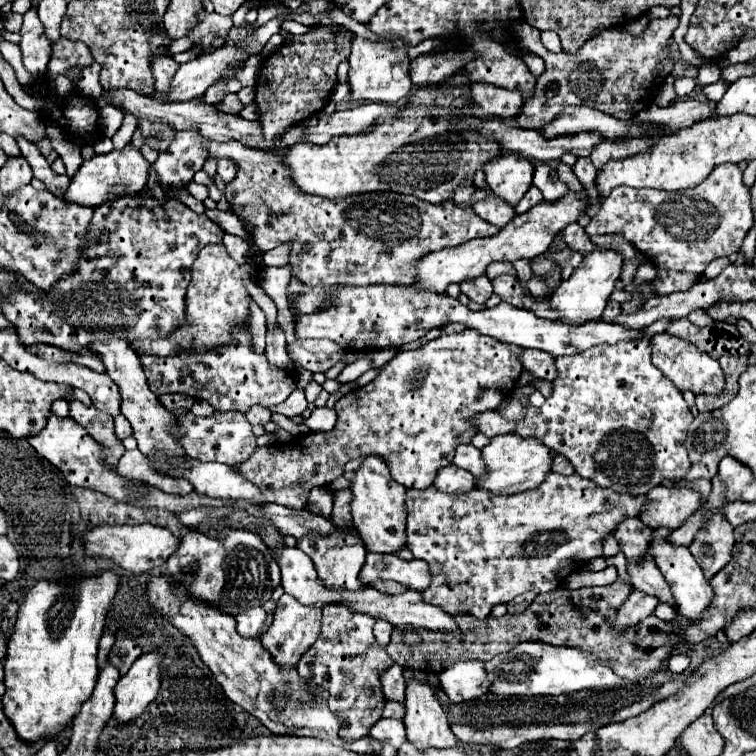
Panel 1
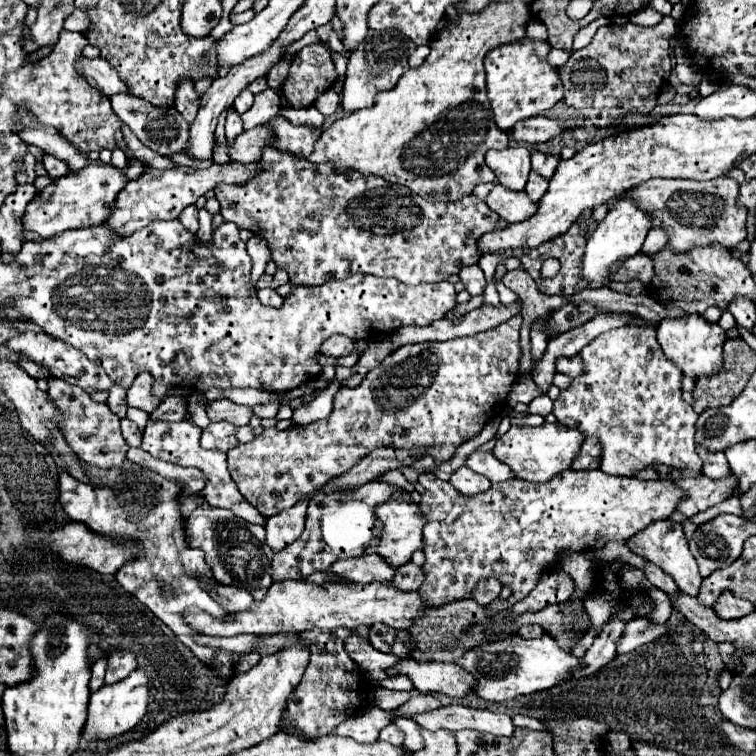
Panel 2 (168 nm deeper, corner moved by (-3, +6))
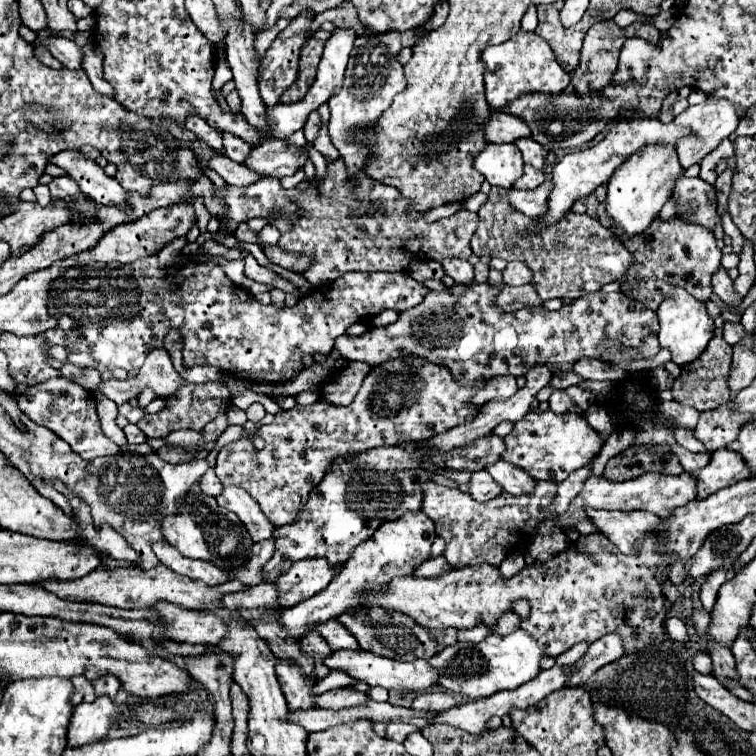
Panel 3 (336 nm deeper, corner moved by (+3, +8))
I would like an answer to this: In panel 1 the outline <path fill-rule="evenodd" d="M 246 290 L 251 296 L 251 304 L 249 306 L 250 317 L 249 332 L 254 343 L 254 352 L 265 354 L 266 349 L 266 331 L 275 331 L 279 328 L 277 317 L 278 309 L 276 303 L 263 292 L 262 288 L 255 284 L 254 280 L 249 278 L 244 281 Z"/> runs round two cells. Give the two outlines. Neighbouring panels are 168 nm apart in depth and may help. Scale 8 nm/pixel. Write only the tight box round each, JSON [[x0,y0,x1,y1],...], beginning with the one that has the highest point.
[[244,278,279,331],[249,300,267,354]]

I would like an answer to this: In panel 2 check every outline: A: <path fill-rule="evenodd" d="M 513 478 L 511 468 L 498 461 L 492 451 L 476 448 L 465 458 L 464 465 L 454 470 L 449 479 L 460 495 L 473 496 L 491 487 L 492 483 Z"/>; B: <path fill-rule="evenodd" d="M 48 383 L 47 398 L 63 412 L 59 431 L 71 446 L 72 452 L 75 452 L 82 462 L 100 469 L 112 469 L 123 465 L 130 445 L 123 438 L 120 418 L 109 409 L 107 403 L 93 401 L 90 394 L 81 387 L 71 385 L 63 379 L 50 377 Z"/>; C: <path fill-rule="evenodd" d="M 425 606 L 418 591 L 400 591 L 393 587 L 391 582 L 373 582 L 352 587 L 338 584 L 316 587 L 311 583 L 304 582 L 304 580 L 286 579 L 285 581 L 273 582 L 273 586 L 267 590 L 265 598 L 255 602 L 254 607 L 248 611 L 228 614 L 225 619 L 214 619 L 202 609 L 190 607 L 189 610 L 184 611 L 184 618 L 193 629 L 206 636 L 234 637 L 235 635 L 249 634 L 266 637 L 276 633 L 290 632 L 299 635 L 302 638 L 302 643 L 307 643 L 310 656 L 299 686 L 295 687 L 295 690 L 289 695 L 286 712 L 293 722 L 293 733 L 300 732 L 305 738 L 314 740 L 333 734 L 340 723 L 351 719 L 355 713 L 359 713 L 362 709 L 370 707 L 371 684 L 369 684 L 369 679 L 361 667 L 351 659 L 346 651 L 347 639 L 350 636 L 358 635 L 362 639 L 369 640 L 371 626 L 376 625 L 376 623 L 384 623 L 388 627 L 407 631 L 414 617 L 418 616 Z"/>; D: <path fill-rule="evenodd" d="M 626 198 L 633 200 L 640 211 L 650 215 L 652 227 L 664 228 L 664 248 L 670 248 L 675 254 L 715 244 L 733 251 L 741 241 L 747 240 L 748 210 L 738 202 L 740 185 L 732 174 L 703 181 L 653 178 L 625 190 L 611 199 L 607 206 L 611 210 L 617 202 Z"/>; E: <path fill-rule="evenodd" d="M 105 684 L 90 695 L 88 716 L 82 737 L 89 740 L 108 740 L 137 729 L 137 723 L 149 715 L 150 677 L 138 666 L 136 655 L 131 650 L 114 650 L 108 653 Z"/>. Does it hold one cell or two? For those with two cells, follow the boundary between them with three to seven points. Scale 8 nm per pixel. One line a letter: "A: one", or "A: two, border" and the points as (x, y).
A: two, border (464, 465), (483, 474), (492, 482)
B: one
C: two, border (371, 625), (362, 624), (355, 628), (339, 626), (329, 629), (307, 629), (298, 634)
D: one
E: two, border (137, 666), (122, 679), (105, 684)

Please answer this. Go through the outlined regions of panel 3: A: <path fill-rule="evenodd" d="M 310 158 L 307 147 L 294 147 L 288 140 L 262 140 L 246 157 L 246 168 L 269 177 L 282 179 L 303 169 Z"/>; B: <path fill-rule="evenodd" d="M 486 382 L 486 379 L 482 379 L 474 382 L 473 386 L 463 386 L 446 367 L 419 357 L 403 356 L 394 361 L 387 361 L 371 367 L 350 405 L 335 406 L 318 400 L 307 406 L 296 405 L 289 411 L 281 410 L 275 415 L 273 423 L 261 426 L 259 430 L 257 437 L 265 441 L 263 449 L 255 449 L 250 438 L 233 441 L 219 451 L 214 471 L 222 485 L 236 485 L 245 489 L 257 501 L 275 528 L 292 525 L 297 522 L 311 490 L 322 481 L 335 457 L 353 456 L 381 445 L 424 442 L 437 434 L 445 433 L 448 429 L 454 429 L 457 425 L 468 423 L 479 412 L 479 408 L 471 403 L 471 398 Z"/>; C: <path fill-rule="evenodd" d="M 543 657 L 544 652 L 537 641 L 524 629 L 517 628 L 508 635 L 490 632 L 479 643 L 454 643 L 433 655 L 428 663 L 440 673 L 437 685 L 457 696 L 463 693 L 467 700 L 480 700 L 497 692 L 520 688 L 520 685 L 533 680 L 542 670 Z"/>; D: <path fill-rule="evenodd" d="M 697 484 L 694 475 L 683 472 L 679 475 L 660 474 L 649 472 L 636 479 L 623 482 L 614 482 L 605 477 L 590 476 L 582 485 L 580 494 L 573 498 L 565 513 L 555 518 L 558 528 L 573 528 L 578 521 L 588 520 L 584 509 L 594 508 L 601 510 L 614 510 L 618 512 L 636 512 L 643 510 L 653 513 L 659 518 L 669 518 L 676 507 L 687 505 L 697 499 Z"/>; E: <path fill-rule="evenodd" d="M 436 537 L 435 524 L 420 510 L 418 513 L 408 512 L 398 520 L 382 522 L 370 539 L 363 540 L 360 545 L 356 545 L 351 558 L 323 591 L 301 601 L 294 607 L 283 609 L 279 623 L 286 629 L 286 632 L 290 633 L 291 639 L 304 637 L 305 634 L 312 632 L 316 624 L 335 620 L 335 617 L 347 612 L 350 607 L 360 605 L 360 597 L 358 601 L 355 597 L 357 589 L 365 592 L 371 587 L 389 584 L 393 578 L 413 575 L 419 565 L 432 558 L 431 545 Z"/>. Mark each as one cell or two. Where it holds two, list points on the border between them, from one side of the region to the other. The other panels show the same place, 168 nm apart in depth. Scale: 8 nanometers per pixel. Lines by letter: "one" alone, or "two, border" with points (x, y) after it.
A: one
B: one
C: one
D: one
E: one

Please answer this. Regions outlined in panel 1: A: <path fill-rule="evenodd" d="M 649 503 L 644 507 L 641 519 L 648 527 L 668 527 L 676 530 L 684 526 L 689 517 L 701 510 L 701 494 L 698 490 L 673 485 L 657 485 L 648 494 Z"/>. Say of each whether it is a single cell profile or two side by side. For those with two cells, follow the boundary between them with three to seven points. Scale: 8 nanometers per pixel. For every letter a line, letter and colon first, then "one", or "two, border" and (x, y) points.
A: one

